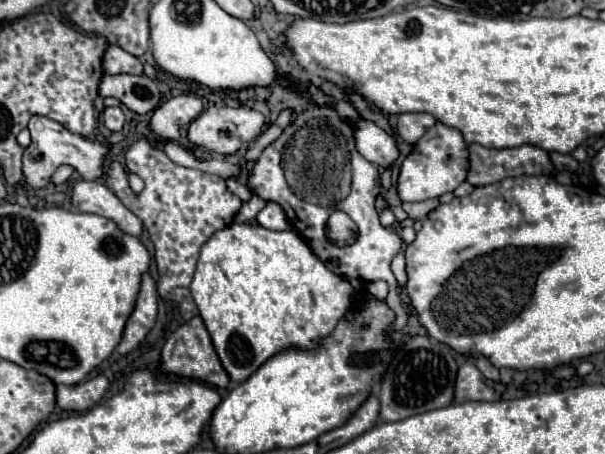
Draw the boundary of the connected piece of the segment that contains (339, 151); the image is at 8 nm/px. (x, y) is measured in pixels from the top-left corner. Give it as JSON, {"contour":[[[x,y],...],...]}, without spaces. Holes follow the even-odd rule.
{"contour":[[[340,101],[334,107],[308,107],[272,145],[262,151],[248,179],[248,187],[260,199],[274,201],[284,209],[292,229],[308,243],[312,253],[330,271],[346,281],[386,281],[386,305],[396,313],[396,319],[388,325],[388,331],[402,331],[408,321],[408,313],[400,303],[398,283],[390,271],[390,261],[402,249],[402,239],[394,229],[380,225],[378,211],[374,207],[374,199],[382,191],[380,173],[376,165],[358,153],[354,145],[354,131],[344,121],[346,117],[358,117],[358,111],[346,101]],[[278,169],[282,169],[284,177],[278,173]],[[336,209],[348,213],[358,225],[358,239],[348,247],[338,247],[326,237],[328,215]]]}

